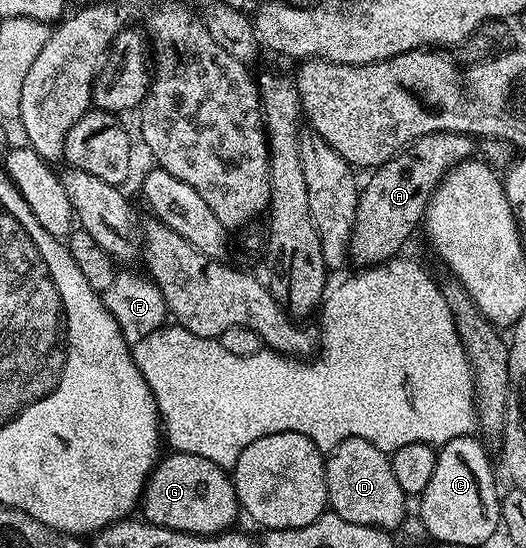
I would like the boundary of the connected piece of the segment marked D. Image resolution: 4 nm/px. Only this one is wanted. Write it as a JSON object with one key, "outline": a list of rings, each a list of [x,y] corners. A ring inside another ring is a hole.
{"outline":[[[347,438],[342,440],[342,444],[327,451],[324,471],[326,472],[328,506],[331,513],[342,516],[342,520],[350,520],[350,524],[377,526],[389,532],[395,531],[395,526],[396,529],[403,527],[404,519],[410,510],[409,499],[402,492],[398,480],[394,480],[392,459],[385,451],[374,448],[374,444],[361,438]]]}

